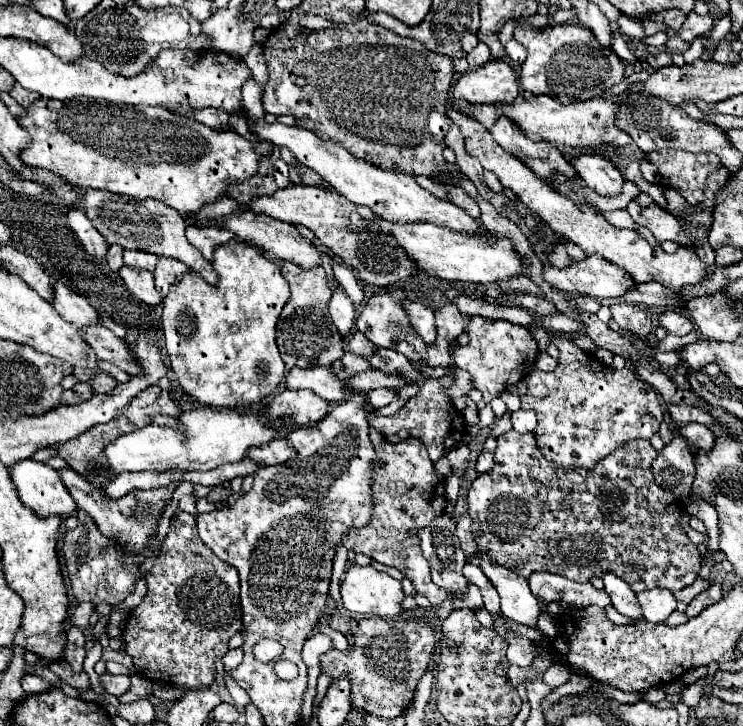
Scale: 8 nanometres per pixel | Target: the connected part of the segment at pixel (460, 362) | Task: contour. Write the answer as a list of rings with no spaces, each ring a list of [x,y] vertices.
[[[472,316],[466,332],[470,336],[470,342],[466,346],[452,346],[452,362],[472,376],[472,386],[482,392],[484,402],[490,404],[490,400],[496,398],[498,392],[502,392],[506,386],[516,384],[532,372],[534,360],[538,356],[538,344],[528,328],[512,324],[508,320]]]

